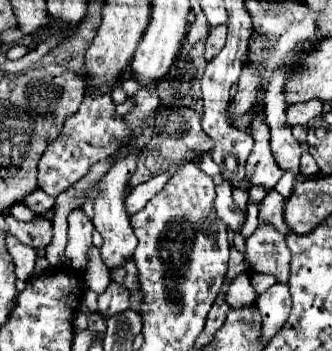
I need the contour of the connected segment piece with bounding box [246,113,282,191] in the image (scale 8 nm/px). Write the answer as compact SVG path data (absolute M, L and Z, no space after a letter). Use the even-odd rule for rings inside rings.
M258 113L252 125L254 149L246 163L246 179L252 187L264 187L272 191L282 177L282 169L276 165L274 155L270 151L270 129L266 125L266 115Z

